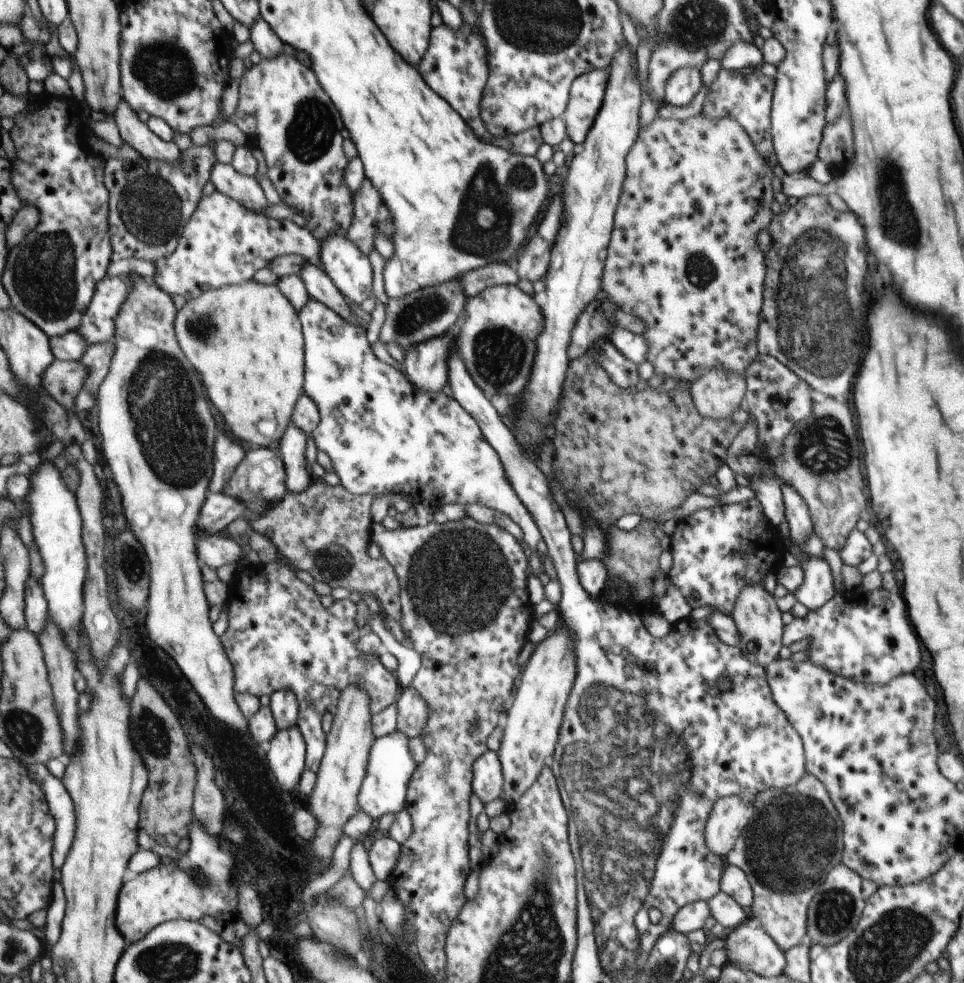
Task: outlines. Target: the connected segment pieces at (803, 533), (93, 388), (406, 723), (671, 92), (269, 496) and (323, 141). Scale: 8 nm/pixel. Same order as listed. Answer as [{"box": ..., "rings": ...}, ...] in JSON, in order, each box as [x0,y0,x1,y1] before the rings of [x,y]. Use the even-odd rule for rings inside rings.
[{"box":[780,483,812,543],"rings":[[[780,483],[784,504],[784,520],[787,521],[792,542],[802,543],[812,533],[812,520],[804,498],[787,483]]]},{"box":[80,341,115,398],"rings":[[[114,341],[108,343],[97,343],[86,348],[86,353],[80,358],[89,370],[84,389],[91,391],[98,398],[100,386],[107,378],[110,366],[115,354]]]},{"box":[395,687,428,739],"rings":[[[411,687],[400,688],[395,704],[396,729],[408,739],[419,737],[428,717],[425,699]]]},{"box":[664,68,701,106],"rings":[[[678,68],[664,87],[664,103],[671,106],[685,106],[701,88],[701,73],[696,68]]]},{"box":[223,447,288,515],"rings":[[[265,447],[249,448],[243,462],[226,484],[223,493],[240,500],[248,508],[248,512],[264,515],[285,498],[288,488],[286,485],[286,463],[279,450]]]},{"box":[230,44,355,242],"rings":[[[289,44],[286,46],[286,51],[279,55],[276,59],[265,59],[257,65],[252,65],[249,70],[245,70],[243,76],[239,80],[239,103],[235,110],[235,114],[230,119],[235,125],[246,135],[253,136],[257,140],[258,148],[263,152],[268,164],[268,176],[272,184],[275,186],[281,200],[289,207],[296,209],[299,214],[303,215],[306,220],[306,226],[323,242],[331,235],[339,235],[342,237],[347,236],[350,228],[354,224],[355,209],[354,209],[354,192],[346,181],[346,168],[350,166],[347,156],[345,156],[345,150],[343,150],[343,120],[341,120],[341,114],[339,110],[335,108],[335,104],[331,102],[331,98],[327,96],[327,91],[322,87],[319,82],[318,76],[314,73],[311,67],[305,66],[295,55],[295,49],[291,48]]]}]

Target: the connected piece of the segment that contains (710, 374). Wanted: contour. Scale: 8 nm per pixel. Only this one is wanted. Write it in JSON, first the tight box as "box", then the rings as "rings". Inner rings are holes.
{"box":[690,368,745,419],"rings":[[[713,368],[690,383],[695,408],[704,419],[727,419],[743,406],[745,380],[739,374]]]}

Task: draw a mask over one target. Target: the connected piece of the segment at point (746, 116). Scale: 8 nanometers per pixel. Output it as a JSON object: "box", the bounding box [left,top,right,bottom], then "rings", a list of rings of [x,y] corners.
{"box":[701,69,774,158],"rings":[[[719,69],[702,103],[701,115],[714,119],[732,118],[747,132],[763,157],[773,158],[774,145],[770,136],[770,104],[773,102],[774,80],[757,70],[748,75],[730,74]]]}

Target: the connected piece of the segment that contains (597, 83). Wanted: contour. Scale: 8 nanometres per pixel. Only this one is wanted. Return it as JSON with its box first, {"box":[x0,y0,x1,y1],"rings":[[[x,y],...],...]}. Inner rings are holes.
{"box":[561,68,609,144],"rings":[[[608,68],[591,69],[578,77],[575,88],[571,88],[571,108],[566,108],[567,112],[561,114],[566,136],[573,144],[585,142],[594,119],[601,110],[609,72]]]}

